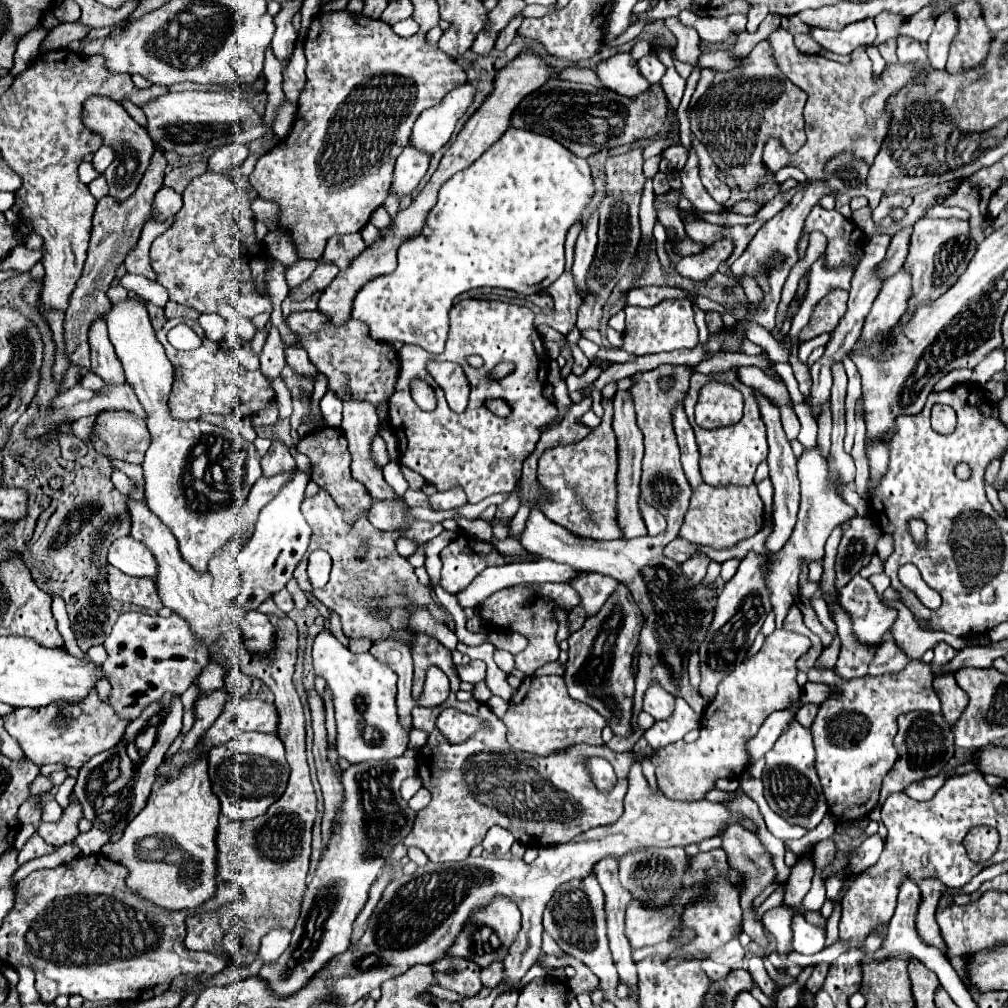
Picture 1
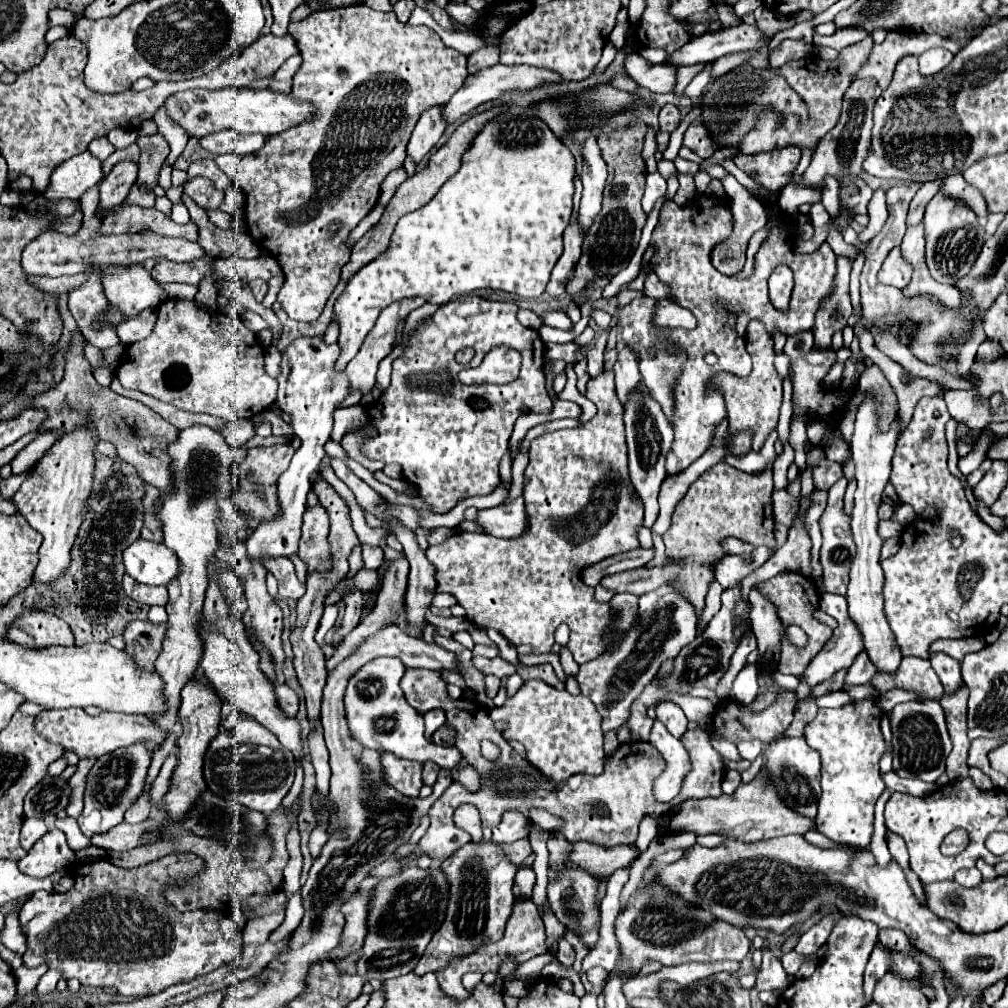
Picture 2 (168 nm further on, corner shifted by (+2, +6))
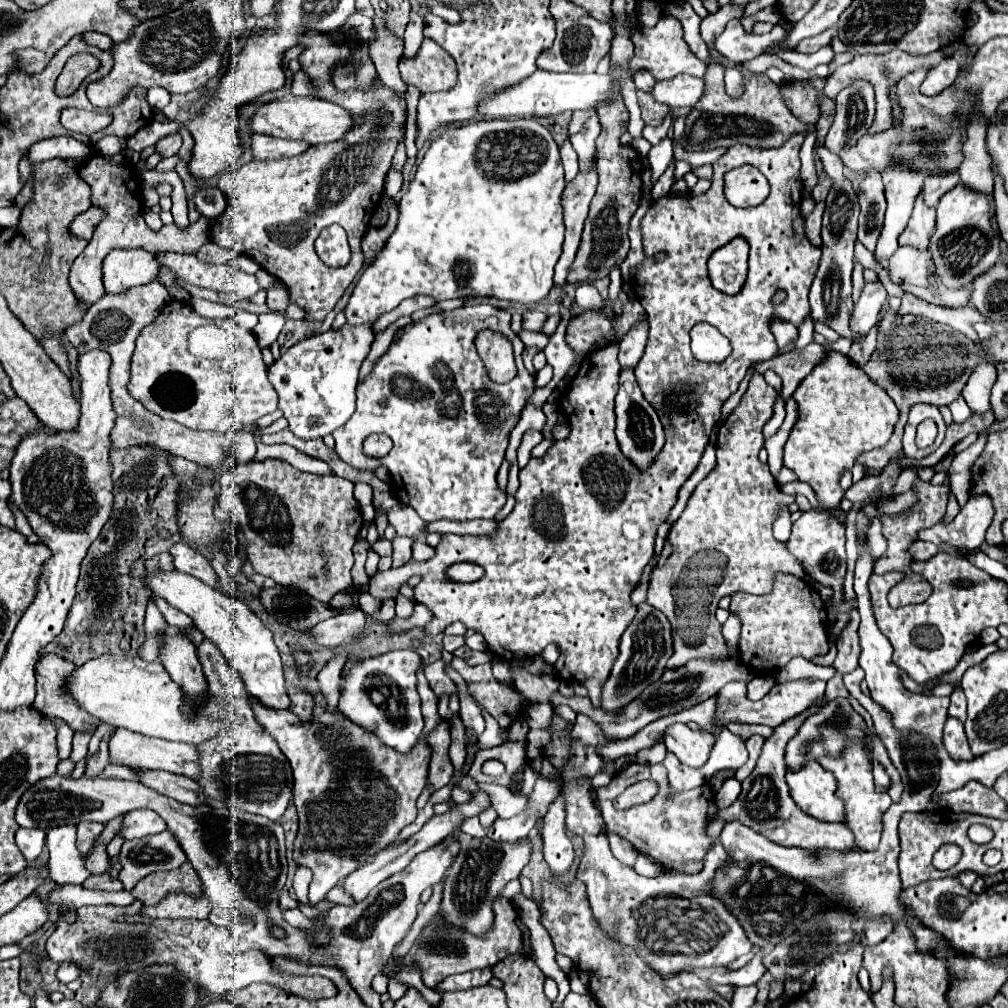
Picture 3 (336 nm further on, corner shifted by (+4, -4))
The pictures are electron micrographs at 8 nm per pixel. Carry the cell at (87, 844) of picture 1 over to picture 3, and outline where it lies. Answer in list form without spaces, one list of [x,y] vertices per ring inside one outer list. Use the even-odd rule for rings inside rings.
[[[168,830],[138,840],[126,840],[118,854],[122,866],[118,878],[124,888],[130,890],[142,876],[158,870],[174,870],[184,860],[186,854]]]

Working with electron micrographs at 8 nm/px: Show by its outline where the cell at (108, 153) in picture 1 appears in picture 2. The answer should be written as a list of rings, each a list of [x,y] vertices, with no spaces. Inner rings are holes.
[[[116,128],[116,130],[110,130],[106,138],[110,140],[110,144],[114,144],[120,150],[120,148],[126,148],[132,142],[136,142],[138,130],[134,130],[134,128]]]

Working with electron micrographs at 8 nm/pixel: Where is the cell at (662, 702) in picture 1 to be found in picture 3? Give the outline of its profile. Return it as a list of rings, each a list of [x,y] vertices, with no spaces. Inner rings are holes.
[[[672,724],[662,740],[682,764],[692,768],[704,766],[710,748],[714,746],[714,734],[710,734],[708,730],[690,730],[686,724]]]

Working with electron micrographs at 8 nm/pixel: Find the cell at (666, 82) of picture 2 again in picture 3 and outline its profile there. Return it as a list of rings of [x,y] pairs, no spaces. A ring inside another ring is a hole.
[[[678,74],[676,78],[656,82],[650,94],[656,102],[666,104],[670,108],[674,108],[674,106],[692,108],[698,102],[698,98],[702,96],[702,92],[704,92],[704,80],[702,78]]]

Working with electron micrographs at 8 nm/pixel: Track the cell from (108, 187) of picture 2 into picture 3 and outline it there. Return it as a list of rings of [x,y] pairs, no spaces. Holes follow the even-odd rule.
[[[92,206],[92,208],[88,208],[86,212],[82,212],[80,216],[74,218],[74,222],[70,224],[70,232],[76,234],[78,238],[86,238],[86,240],[90,240],[94,228],[98,226],[98,222],[100,222],[104,216],[106,216],[106,214],[104,214],[104,208],[96,208],[96,206]]]

